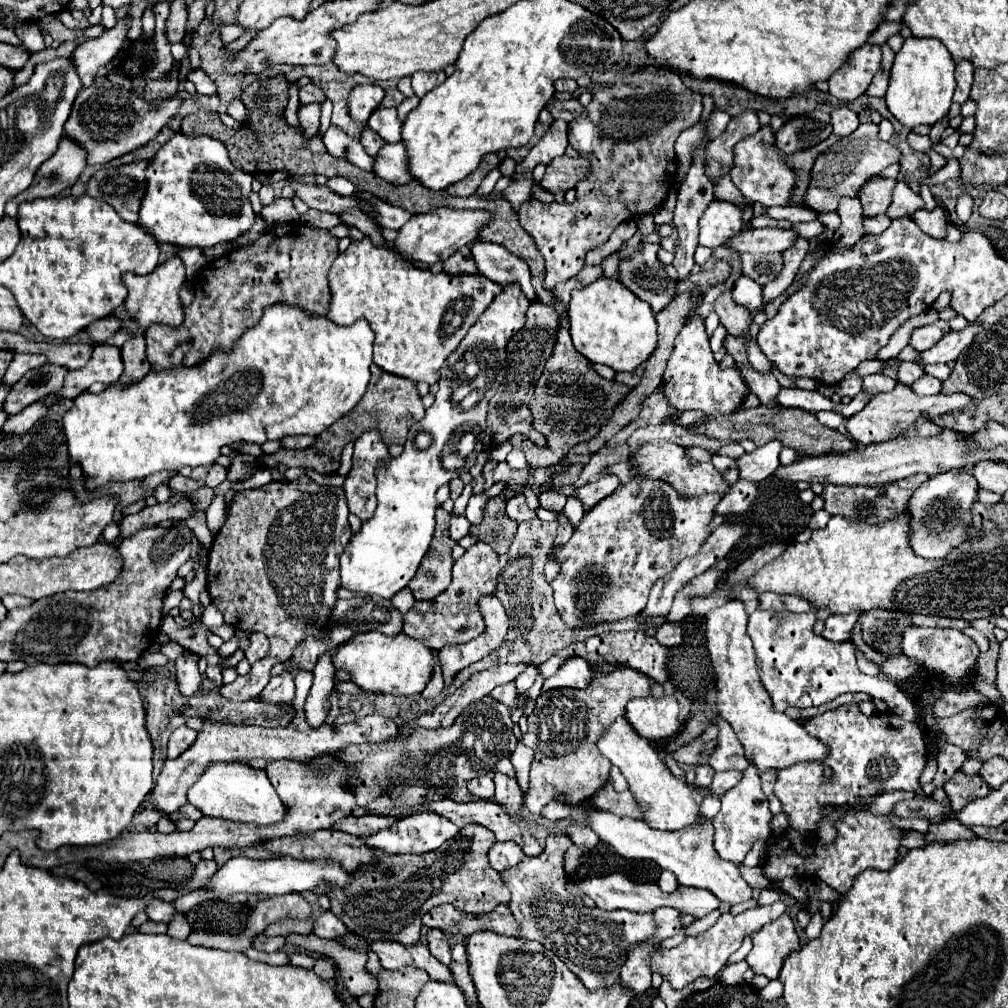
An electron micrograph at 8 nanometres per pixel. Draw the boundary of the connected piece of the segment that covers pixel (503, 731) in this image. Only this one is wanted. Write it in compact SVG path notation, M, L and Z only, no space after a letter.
M484 696L472 702L450 728L414 732L410 740L388 740L386 744L350 744L342 748L336 754L336 758L342 760L354 772L354 780L350 780L350 784L354 784L356 806L368 806L374 796L386 790L392 794L392 798L404 800L406 804L430 802L430 800L440 800L440 798L452 798L456 802L466 802L470 798L470 792L466 788L468 780L488 774L490 770L506 772L506 774L514 772L510 764L510 756L518 740L512 732L512 726L514 726L512 710L506 704L500 704L498 700L494 700L492 696Z

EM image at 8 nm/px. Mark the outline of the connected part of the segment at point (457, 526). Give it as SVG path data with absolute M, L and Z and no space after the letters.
M450 514L450 536L452 536L452 540L460 540L462 536L466 536L468 534L468 528L470 528L470 522L468 522L468 518L466 516L462 516L462 514Z

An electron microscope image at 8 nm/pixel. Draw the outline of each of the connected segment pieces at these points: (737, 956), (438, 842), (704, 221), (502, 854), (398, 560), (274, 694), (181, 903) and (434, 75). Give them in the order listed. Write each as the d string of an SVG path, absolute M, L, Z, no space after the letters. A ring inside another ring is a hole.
M746 936L741 947L736 952L734 952L734 954L732 954L728 959L727 965L745 960L746 956L752 949L752 945L752 939L749 936Z
M422 812L400 818L390 828L362 836L362 840L370 848L388 854L424 854L442 846L448 838L454 838L458 830L448 818Z
M714 200L700 218L698 242L708 248L718 248L726 238L738 234L742 228L742 210L732 202Z
M496 842L490 852L488 852L488 858L490 858L490 866L498 872L506 870L506 868L512 868L516 864L520 864L524 860L524 852L520 848L520 844L516 842Z
M444 366L440 372L440 390L436 394L436 402L426 410L426 416L412 426L412 438L408 438L404 452L398 458L390 458L378 466L376 497L378 508L374 516L362 522L358 534L354 534L348 548L340 554L340 586L350 592L360 592L368 596L394 598L416 574L418 562L426 554L434 534L434 512L438 508L434 494L436 490L454 478L442 466L442 450L452 434L466 424L466 428L484 426L486 420L486 404L490 400L490 392L472 408L462 410L452 402L452 382L454 370ZM416 432L428 432L432 436L432 444L426 450L416 448L414 436Z
M284 670L280 676L274 676L266 688L260 694L262 700L266 702L276 702L276 704L288 704L294 700L294 676L292 670Z
M194 891L177 899L173 904L178 912L186 914L199 905L199 903L210 900L215 900L215 896L213 894L210 894L209 892Z
M416 72L412 74L412 88L416 92L416 96L424 96L426 92L430 92L434 86L442 84L446 80L444 72Z

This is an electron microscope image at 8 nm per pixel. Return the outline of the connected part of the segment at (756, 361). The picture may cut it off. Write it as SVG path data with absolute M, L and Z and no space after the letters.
M748 338L748 348L750 348L750 364L754 364L754 368L758 368L760 372L770 372L772 362L762 354L762 350L758 348L758 344L754 344L752 338Z

